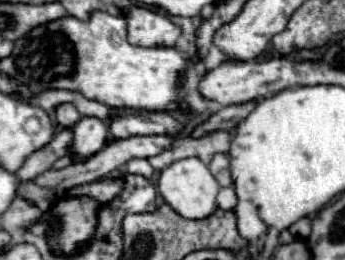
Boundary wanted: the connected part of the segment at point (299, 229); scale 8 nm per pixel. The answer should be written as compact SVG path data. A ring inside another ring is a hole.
M308 217L298 219L296 223L290 225L288 231L290 231L294 237L298 237L298 239L306 239L306 237L310 235L310 219L308 219Z

